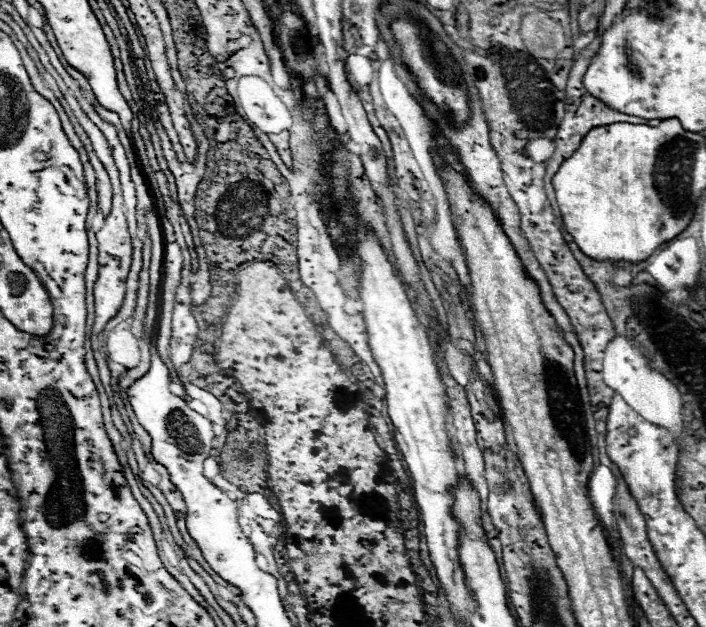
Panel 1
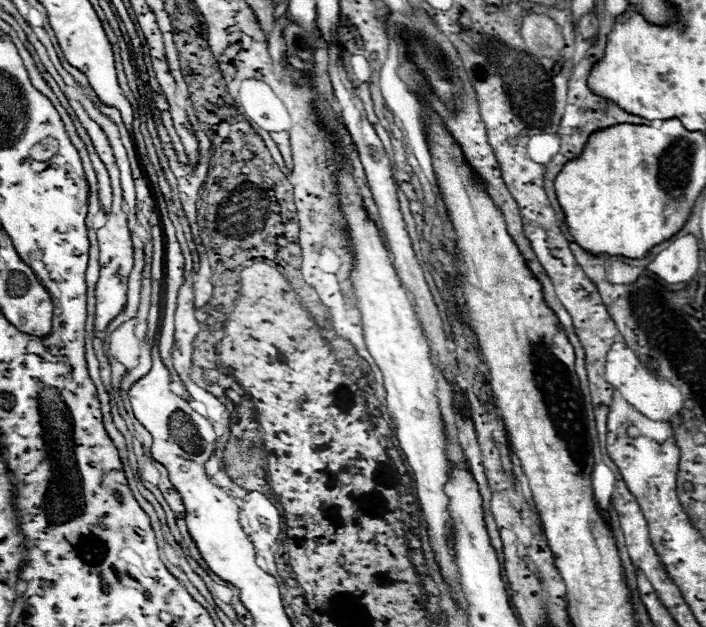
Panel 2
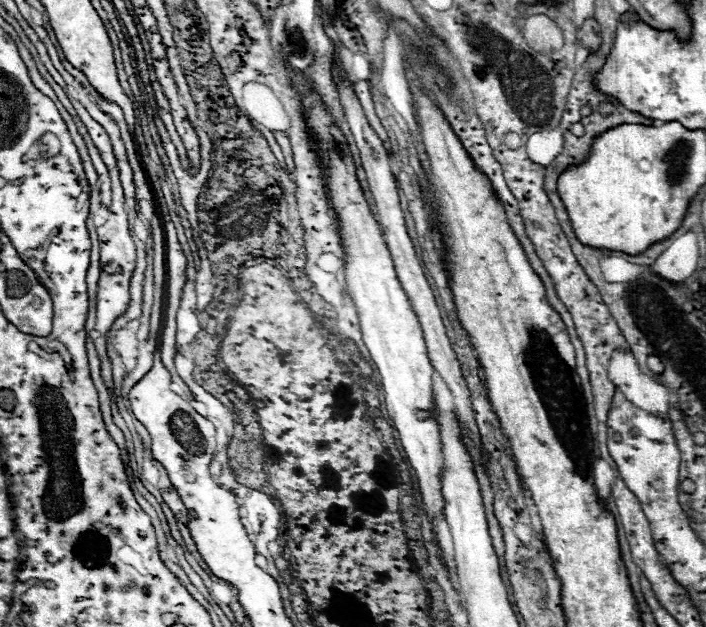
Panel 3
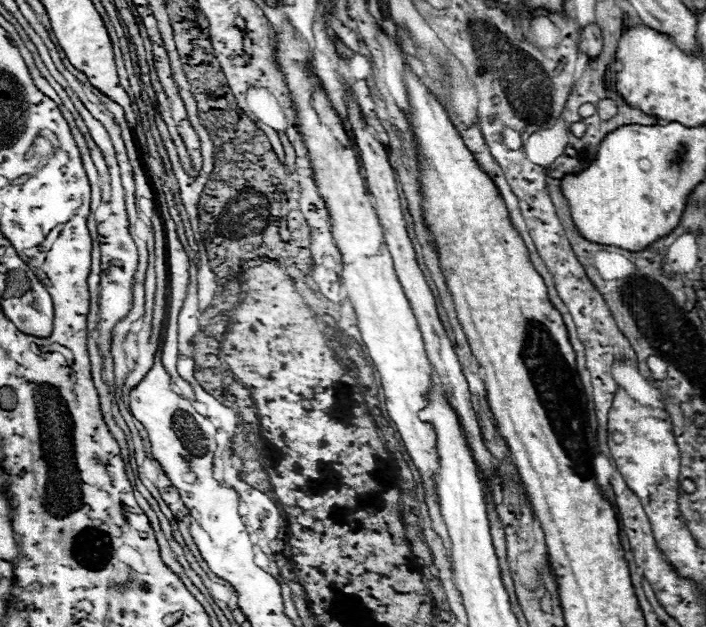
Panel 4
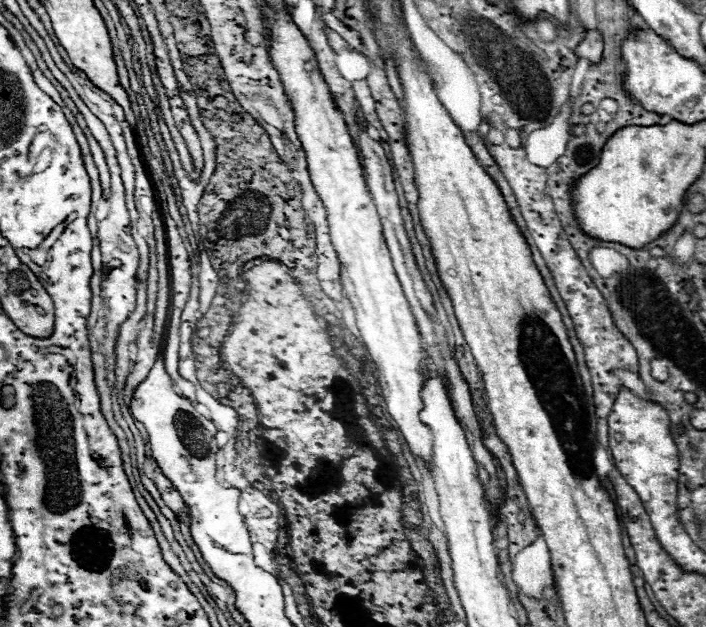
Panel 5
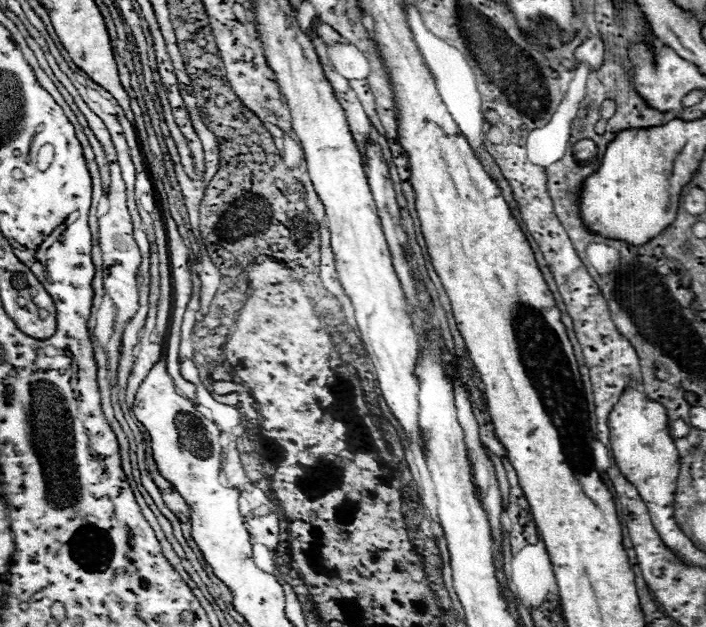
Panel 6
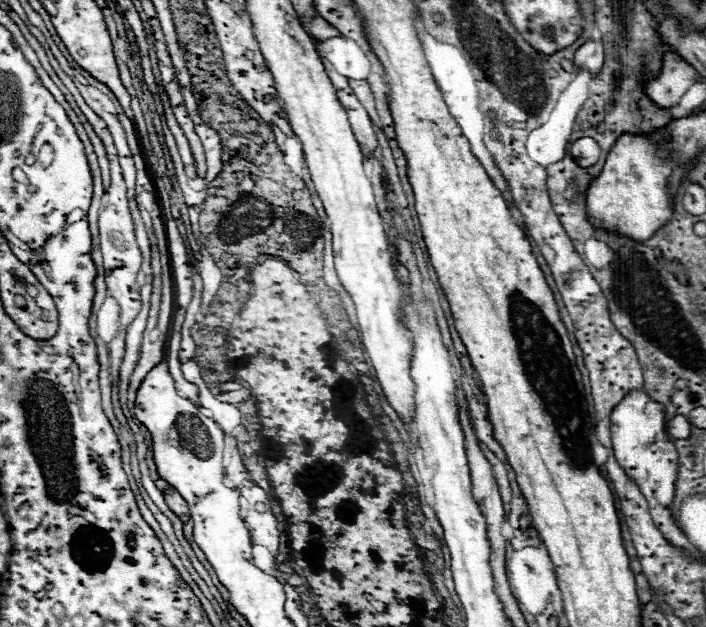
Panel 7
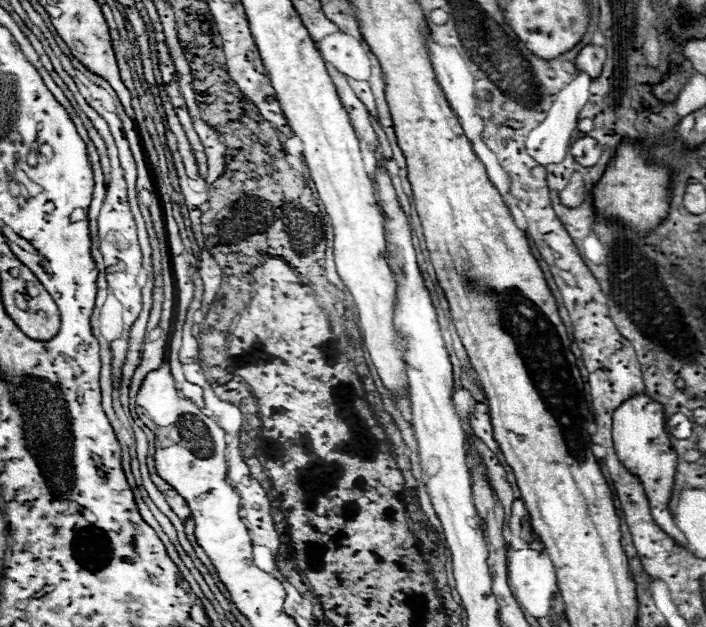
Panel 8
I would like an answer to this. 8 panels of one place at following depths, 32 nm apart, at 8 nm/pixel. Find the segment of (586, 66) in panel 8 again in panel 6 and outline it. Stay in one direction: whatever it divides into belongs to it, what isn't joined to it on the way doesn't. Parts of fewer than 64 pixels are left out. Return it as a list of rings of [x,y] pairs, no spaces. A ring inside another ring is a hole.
[[[592,36],[592,38],[588,38],[584,44],[580,44],[576,48],[574,56],[576,56],[578,64],[586,62],[592,70],[598,70],[600,64],[602,64],[602,60],[604,60],[604,44],[602,44],[600,38]]]

